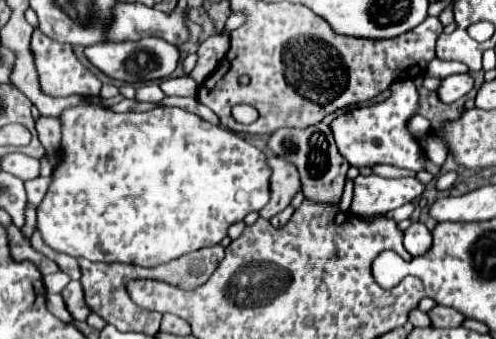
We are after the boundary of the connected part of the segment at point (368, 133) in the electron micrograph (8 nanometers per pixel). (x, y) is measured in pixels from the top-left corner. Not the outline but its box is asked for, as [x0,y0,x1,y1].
[331,80,423,172]

